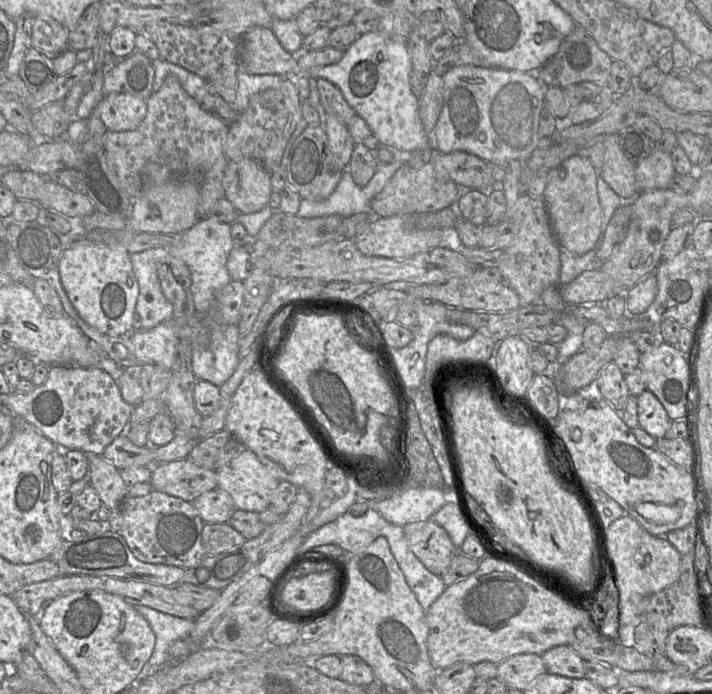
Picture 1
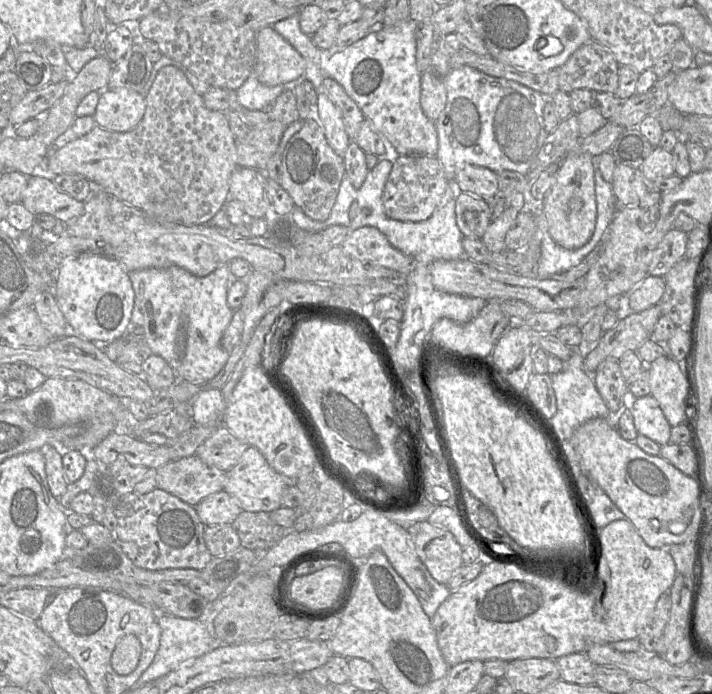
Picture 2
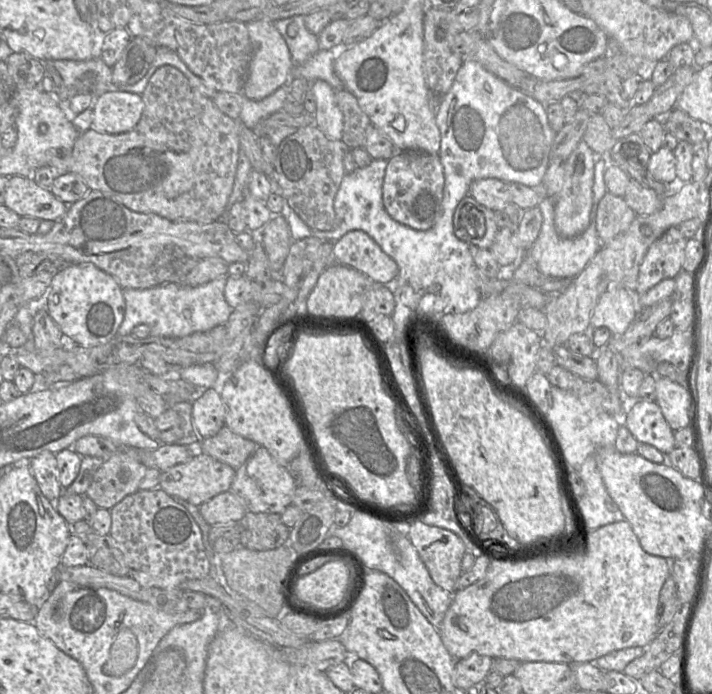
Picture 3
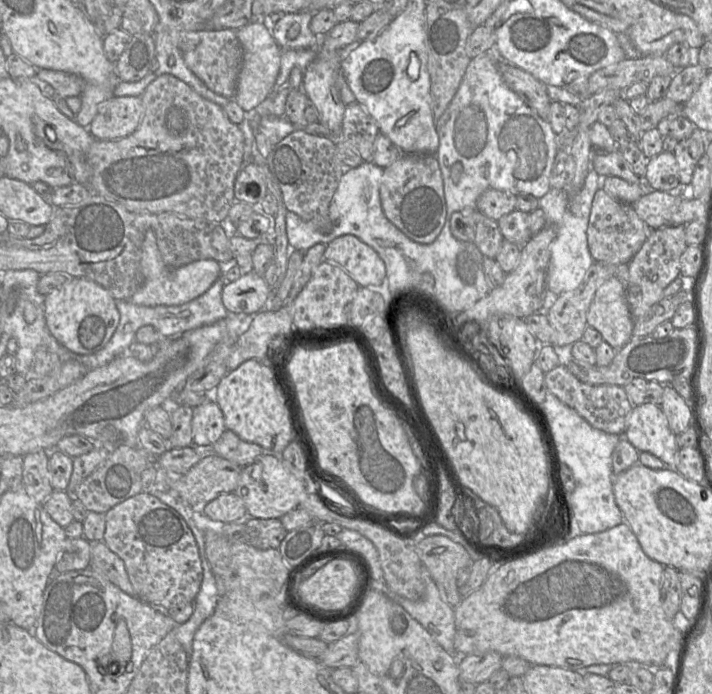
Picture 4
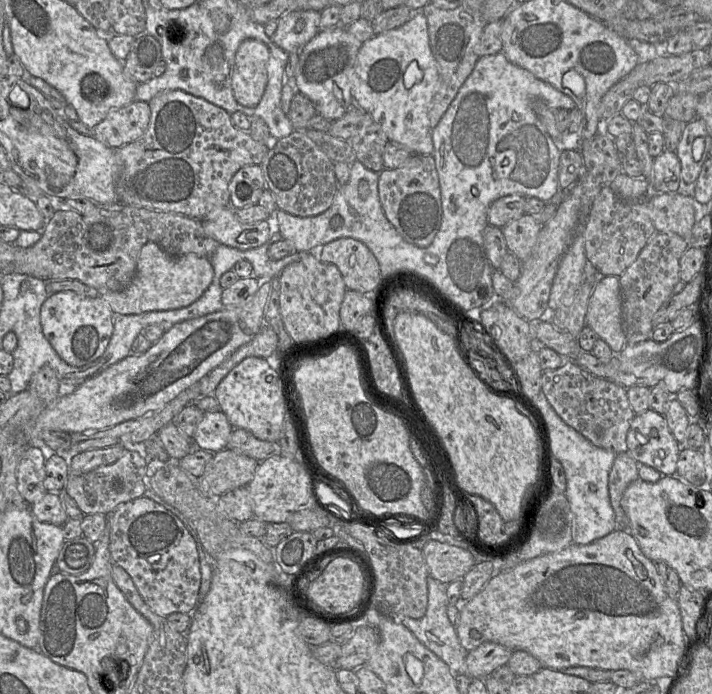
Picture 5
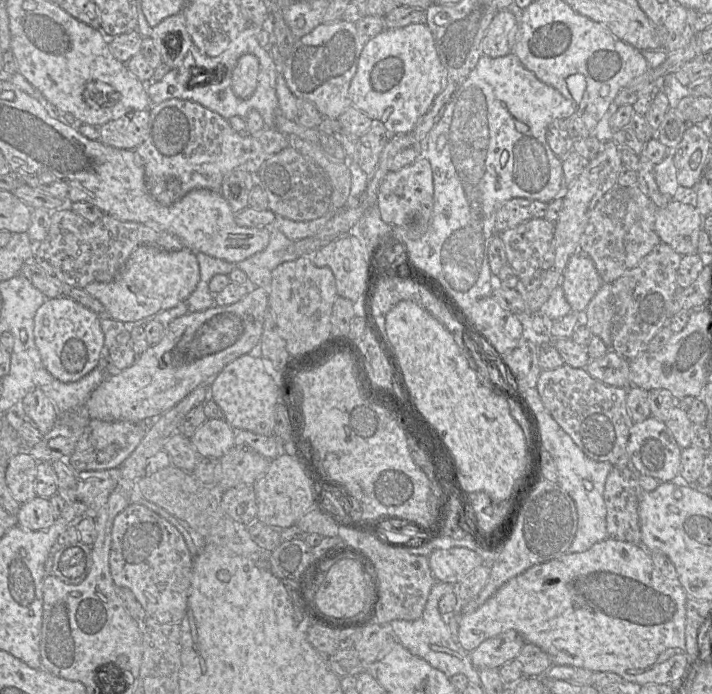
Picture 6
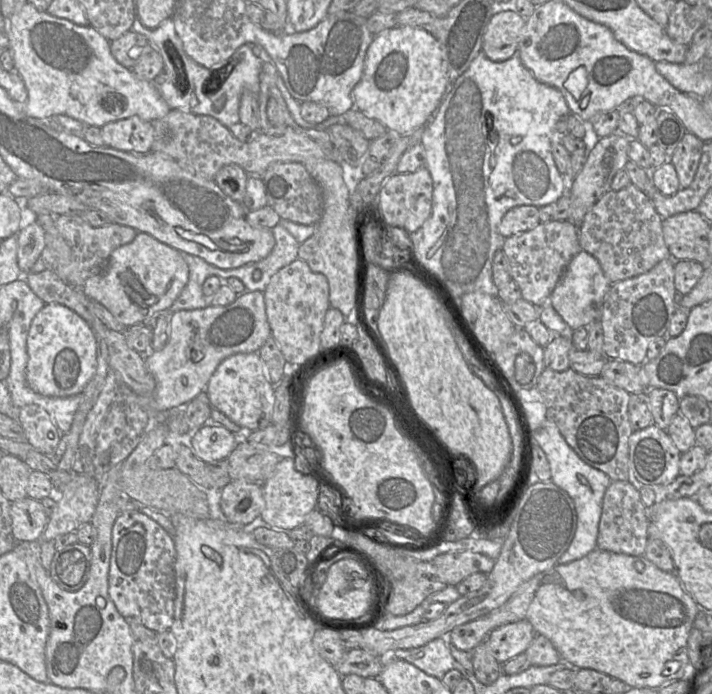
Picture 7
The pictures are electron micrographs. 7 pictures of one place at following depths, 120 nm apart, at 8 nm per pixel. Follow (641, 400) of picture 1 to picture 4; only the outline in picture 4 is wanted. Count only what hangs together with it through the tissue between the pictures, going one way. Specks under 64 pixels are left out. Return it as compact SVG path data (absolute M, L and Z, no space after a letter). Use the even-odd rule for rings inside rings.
M652 403L633 406L625 423L624 437L638 452L648 452L676 470L677 435L669 428L660 406Z

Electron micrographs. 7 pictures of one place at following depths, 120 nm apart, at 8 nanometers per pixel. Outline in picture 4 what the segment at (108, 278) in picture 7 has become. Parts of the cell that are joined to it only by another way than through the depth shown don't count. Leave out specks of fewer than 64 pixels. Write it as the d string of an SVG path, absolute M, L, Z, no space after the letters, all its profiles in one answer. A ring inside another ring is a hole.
M148 230L142 243L140 267L143 285L128 299L141 306L182 305L205 293L224 271L224 265L213 259L201 259L178 268L170 268L163 262L156 235Z

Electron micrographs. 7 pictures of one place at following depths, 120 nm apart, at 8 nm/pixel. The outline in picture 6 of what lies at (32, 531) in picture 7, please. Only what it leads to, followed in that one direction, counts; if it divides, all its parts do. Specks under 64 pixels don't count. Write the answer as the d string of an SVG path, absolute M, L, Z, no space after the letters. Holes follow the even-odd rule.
M36 496L20 505L18 525L26 530L39 531L49 528L56 520L49 499Z

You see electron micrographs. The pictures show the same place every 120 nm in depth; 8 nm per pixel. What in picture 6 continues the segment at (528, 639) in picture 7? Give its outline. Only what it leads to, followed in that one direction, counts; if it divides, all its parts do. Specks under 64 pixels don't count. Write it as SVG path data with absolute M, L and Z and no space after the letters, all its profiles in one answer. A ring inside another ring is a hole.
M508 630L484 640L470 653L470 660L477 669L499 669L514 660L525 643L515 630Z

